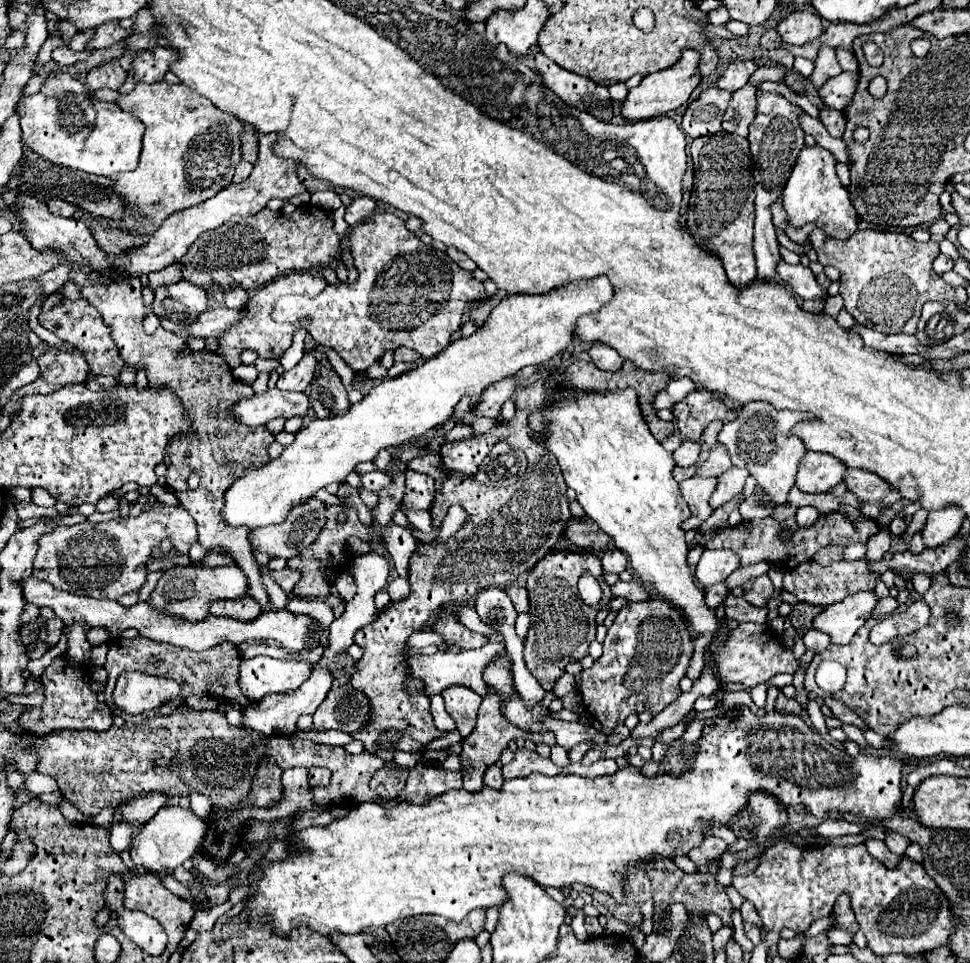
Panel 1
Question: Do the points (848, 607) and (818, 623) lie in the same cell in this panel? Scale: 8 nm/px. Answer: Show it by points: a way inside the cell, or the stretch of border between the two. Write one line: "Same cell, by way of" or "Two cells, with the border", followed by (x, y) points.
Same cell, by way of (834, 623)

